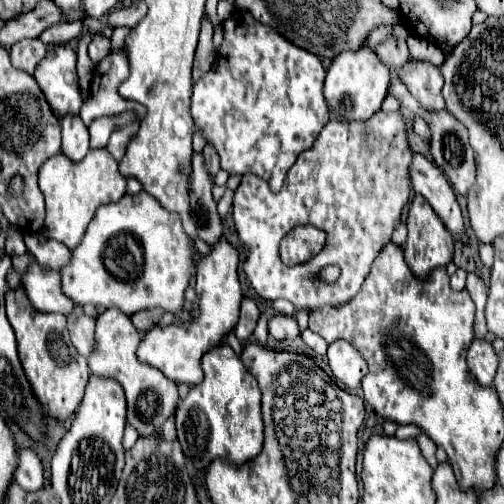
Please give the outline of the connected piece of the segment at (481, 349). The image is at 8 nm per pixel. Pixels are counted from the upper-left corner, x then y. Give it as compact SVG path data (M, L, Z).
M476 338L468 350L468 366L476 374L480 384L492 384L498 366L498 356L492 344Z

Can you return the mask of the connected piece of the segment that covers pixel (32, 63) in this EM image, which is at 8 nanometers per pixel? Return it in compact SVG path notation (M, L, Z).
M34 38L34 40L20 40L12 46L12 66L34 74L36 66L40 64L40 60L46 56L46 46Z

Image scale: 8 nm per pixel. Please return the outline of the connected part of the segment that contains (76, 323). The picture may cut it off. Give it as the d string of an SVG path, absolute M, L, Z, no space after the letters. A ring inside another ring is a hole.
M76 304L74 310L66 316L68 320L68 332L74 348L78 354L88 356L92 352L92 330L94 330L94 320L82 312L82 306Z

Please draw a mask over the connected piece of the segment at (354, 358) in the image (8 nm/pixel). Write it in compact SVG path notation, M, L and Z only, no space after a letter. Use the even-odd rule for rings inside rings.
M334 342L328 346L326 356L328 356L332 374L350 390L356 390L360 386L360 380L368 372L368 366L362 354L350 342Z

